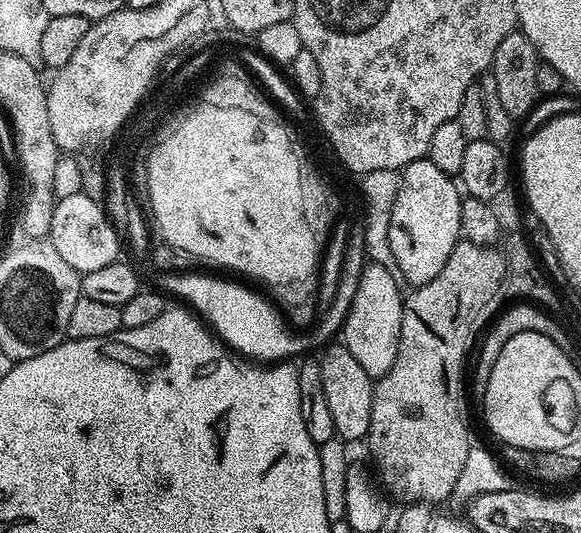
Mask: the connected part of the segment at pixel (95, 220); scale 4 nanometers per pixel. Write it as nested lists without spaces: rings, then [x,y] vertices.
[[[82,193],[64,196],[55,201],[48,240],[54,245],[56,252],[60,252],[61,258],[67,264],[72,264],[77,274],[97,272],[120,258],[117,230],[107,214],[105,205]]]

